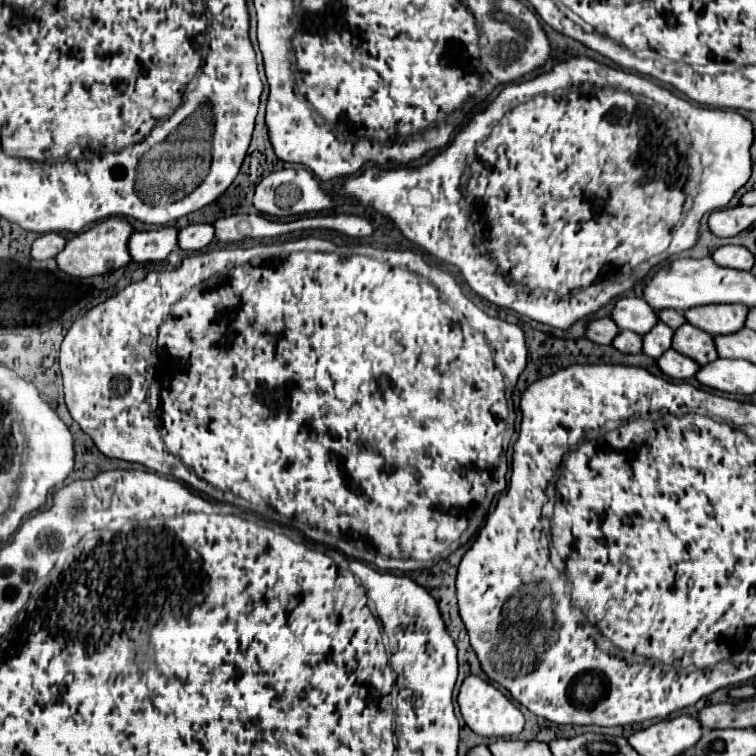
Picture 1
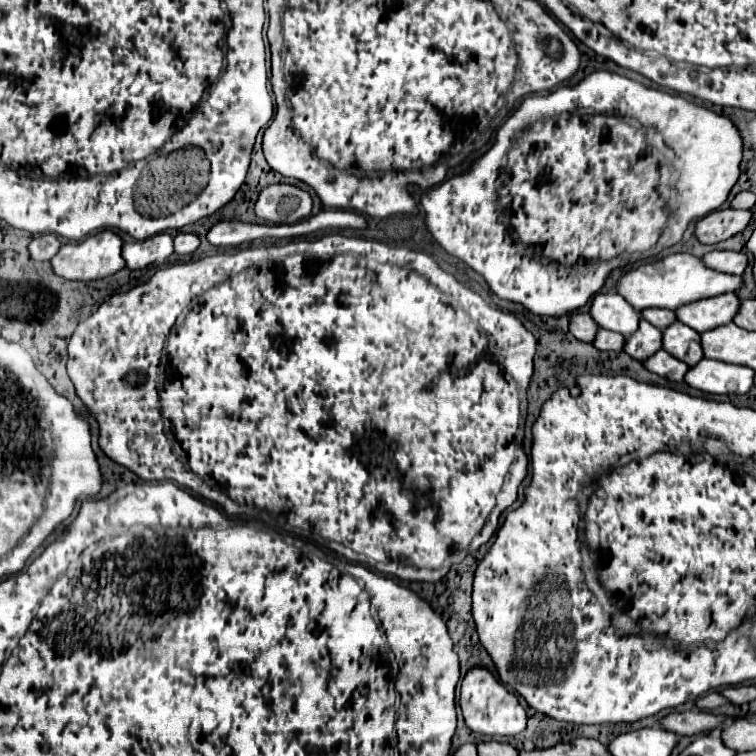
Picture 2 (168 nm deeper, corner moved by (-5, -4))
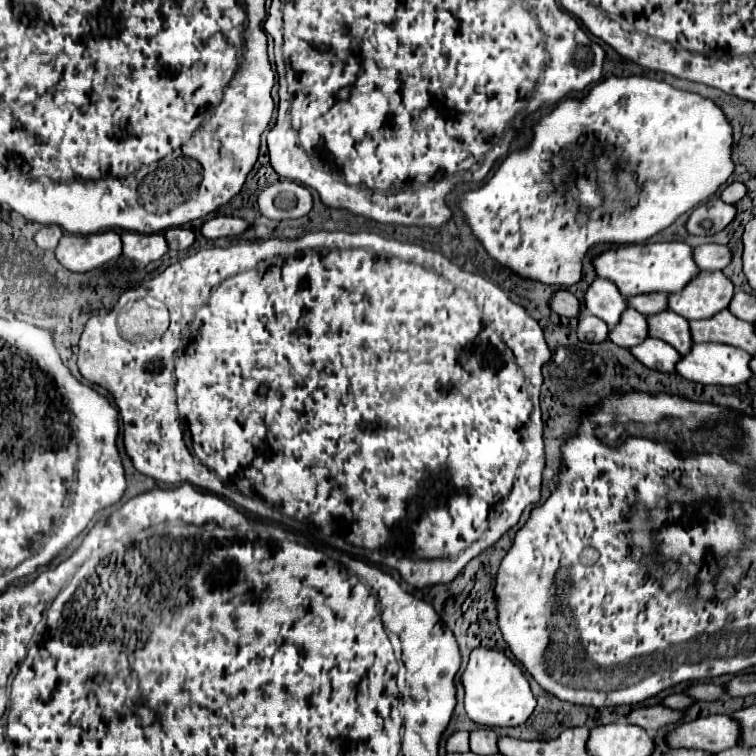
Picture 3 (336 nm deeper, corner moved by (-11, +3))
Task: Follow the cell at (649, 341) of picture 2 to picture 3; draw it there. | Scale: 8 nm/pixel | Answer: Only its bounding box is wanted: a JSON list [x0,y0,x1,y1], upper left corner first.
[610,308,648,348]

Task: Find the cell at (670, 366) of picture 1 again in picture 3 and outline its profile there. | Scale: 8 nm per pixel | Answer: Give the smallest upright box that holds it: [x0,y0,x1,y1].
[632,338,682,372]

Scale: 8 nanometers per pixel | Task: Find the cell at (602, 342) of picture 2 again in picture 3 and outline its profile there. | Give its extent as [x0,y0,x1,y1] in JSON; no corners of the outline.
[578,316,610,342]

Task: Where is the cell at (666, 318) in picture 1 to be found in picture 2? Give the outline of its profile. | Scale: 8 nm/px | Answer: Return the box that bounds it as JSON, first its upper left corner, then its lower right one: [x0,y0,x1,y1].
[640,309,676,329]

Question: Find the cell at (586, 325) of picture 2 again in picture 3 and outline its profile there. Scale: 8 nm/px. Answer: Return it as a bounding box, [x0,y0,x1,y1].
[552,290,580,318]

